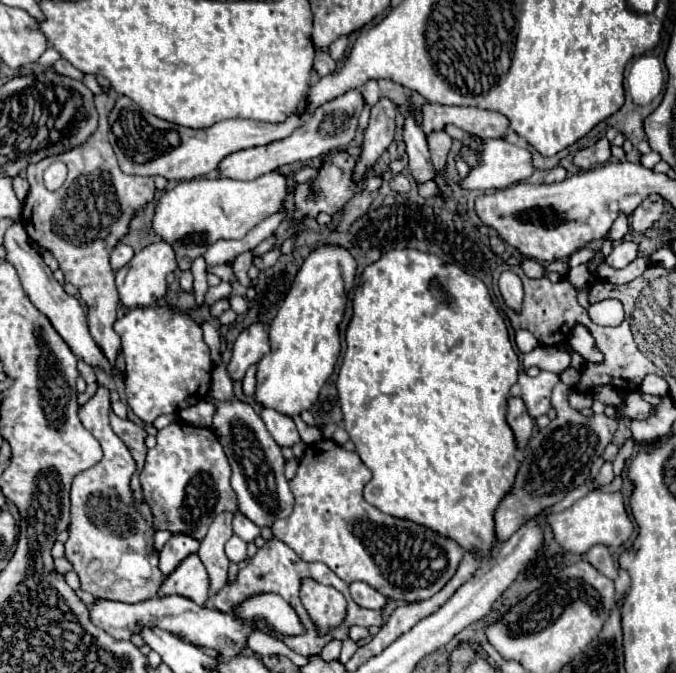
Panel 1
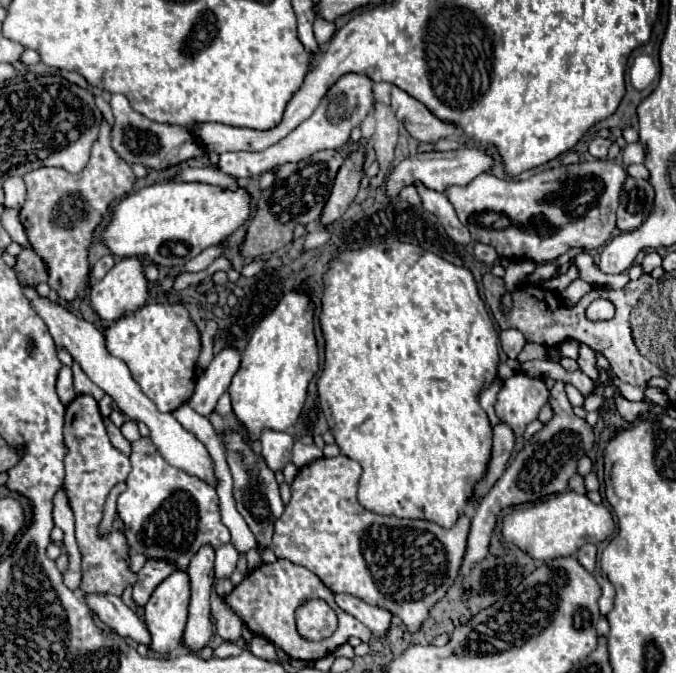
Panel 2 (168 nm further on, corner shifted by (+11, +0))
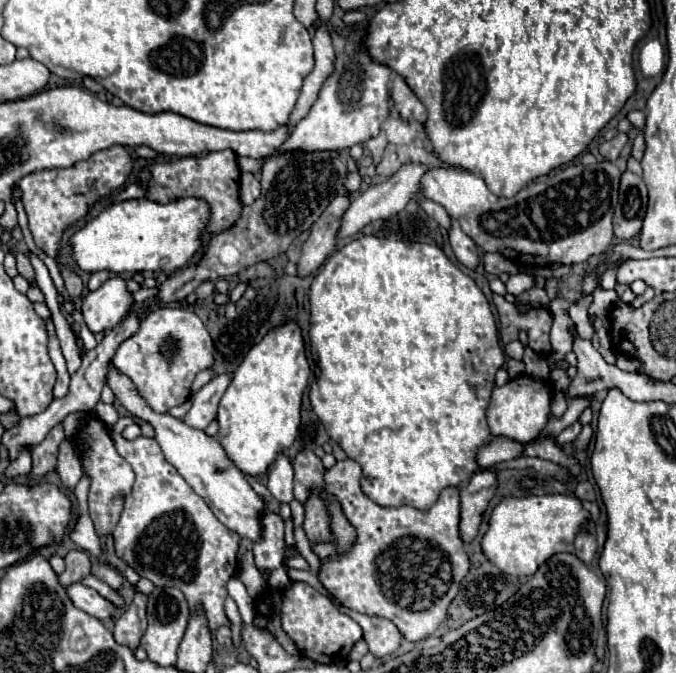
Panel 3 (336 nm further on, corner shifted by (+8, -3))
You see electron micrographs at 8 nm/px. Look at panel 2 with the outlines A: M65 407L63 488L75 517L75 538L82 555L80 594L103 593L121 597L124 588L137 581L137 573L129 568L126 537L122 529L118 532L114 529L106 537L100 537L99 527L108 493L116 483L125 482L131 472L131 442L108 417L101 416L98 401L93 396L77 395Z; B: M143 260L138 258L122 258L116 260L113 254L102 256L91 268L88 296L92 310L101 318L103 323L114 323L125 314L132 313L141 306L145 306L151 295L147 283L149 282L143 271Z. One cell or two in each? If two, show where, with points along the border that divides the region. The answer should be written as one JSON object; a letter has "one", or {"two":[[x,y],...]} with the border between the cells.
{"A":{"two":[[103,417],[102,421],[109,441],[128,456]]},"B":{"two":[[116,260],[102,277],[92,281]]}}

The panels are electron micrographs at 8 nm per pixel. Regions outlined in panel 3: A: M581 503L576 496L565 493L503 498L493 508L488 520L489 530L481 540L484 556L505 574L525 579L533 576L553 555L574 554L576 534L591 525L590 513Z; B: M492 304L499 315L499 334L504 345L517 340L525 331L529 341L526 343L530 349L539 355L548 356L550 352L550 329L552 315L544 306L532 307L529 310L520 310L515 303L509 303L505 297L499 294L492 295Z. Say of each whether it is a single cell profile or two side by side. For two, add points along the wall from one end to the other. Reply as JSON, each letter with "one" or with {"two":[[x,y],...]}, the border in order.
{"A":"one","B":"one"}

